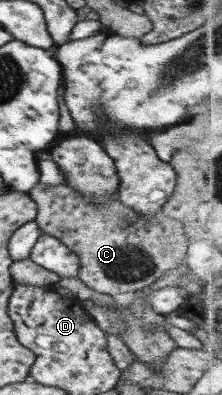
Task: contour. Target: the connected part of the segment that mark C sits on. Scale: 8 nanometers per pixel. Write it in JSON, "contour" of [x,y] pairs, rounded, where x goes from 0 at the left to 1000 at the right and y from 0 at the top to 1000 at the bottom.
{"contour":[[[171,463],[122,494],[162,519],[158,562],[185,580],[185,590],[243,600],[315,630],[320,641],[351,648],[356,678],[342,701],[428,739],[505,749],[518,739],[568,742],[568,737],[649,732],[743,686],[802,676],[838,643],[883,643],[869,623],[838,605],[815,559],[748,549],[725,529],[703,534],[685,549],[631,549],[595,529],[559,524],[527,501],[468,524],[423,519],[405,504],[378,504],[351,484],[288,466],[234,473]]]}

